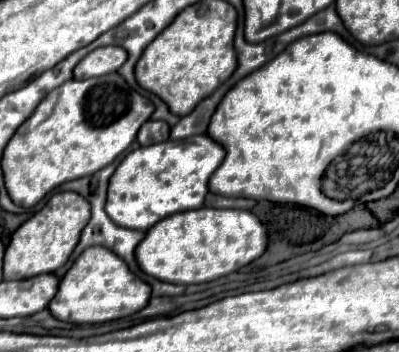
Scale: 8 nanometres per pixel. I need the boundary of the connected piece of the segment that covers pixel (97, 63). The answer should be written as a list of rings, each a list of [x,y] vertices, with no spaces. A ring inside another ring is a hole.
[[[103,46],[89,52],[73,70],[75,80],[85,80],[93,76],[105,76],[117,72],[127,60],[127,54],[121,46]]]

